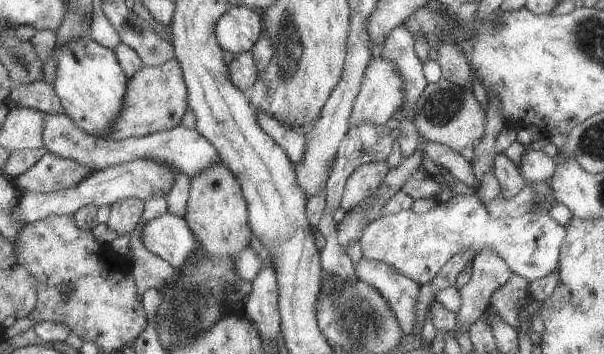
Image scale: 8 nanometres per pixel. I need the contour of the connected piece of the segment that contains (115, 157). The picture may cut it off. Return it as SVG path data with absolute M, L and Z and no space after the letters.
M45 114L41 125L43 125L41 139L43 148L47 152L57 157L71 159L93 170L131 161L137 157L145 157L145 159L157 159L161 163L167 163L169 167L175 168L176 172L184 173L187 177L195 177L201 169L220 162L219 155L211 143L201 137L195 128L187 129L181 125L146 136L128 137L119 141L107 141L101 136L87 135L85 131L77 129L73 121L65 114Z

